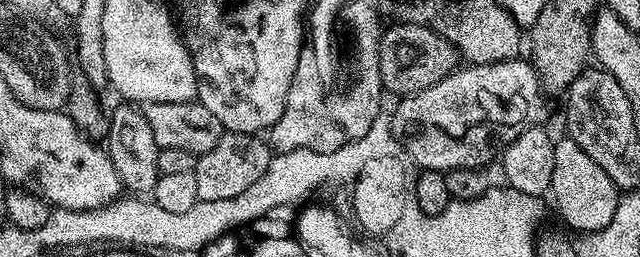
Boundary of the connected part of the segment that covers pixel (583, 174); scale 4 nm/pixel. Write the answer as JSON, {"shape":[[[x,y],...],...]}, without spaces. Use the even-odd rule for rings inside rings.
{"shape":[[[569,138],[554,140],[555,154],[553,155],[552,178],[549,195],[554,195],[554,204],[558,207],[558,212],[562,215],[562,220],[567,224],[567,229],[575,228],[578,234],[588,232],[599,232],[612,222],[612,214],[616,214],[616,206],[620,190],[600,170],[600,165],[580,150],[580,146]]]}

